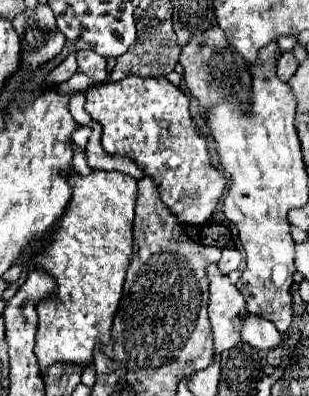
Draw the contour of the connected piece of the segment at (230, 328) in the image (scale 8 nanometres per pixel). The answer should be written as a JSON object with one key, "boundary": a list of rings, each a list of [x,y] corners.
{"boundary":[[[218,265],[208,267],[210,277],[210,321],[214,333],[214,353],[224,353],[236,347],[242,337],[242,317],[246,317],[244,299],[226,275],[220,273]]]}

